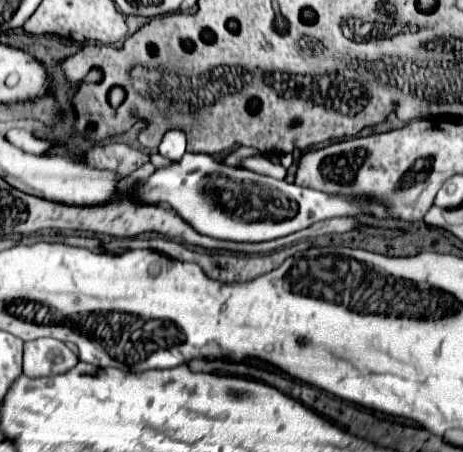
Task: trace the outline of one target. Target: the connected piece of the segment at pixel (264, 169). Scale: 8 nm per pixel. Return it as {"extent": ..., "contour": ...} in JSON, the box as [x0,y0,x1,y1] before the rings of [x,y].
{"extent":[241,156,287,178],"contour":[[[249,156],[249,158],[243,158],[241,160],[241,166],[243,168],[249,168],[249,170],[255,170],[259,174],[267,174],[267,176],[275,176],[275,178],[287,178],[287,168],[281,166],[281,164],[273,164],[261,156]]]}

